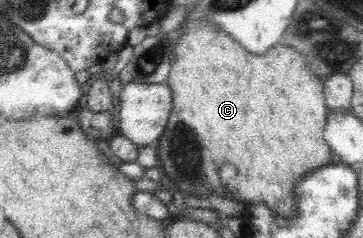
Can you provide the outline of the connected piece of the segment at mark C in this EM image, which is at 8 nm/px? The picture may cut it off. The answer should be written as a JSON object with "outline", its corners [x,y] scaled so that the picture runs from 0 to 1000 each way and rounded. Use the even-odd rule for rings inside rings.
{"outline":[[[540,76],[523,84],[510,105],[510,126],[496,143],[496,155],[485,168],[479,193],[479,223],[474,223],[471,294],[460,324],[457,349],[474,387],[477,445],[471,458],[468,492],[460,508],[457,542],[446,550],[446,567],[435,576],[435,592],[427,609],[435,693],[444,702],[444,718],[452,731],[452,765],[460,786],[477,807],[490,803],[504,819],[545,819],[548,828],[579,828],[579,819],[614,819],[634,836],[645,836],[683,870],[700,849],[727,849],[738,861],[738,874],[749,882],[749,903],[766,899],[782,916],[807,908],[813,891],[815,849],[810,845],[810,782],[821,761],[821,748],[840,739],[873,702],[909,685],[909,643],[915,639],[906,609],[893,584],[893,534],[898,534],[898,466],[904,458],[895,408],[893,408],[893,349],[860,294],[846,277],[843,248],[821,223],[821,214],[799,193],[785,193],[774,176],[749,193],[749,206],[727,231],[702,231],[686,223],[675,197],[656,185],[634,143],[623,143],[617,126],[595,118],[584,92],[562,84],[562,76]],[[612,681],[628,681],[639,697],[650,702],[650,744],[645,744],[642,769],[623,773],[609,765],[606,731],[601,727],[603,693]],[[645,777],[653,794],[656,819],[634,824],[612,790],[617,782]]]}

